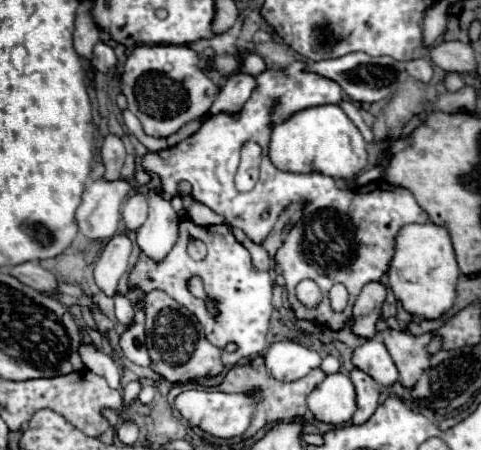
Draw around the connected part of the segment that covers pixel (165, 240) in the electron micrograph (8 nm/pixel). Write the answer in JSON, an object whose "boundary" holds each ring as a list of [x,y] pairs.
{"boundary":[[[148,191],[148,219],[146,223],[138,229],[138,247],[146,255],[150,255],[156,261],[162,261],[176,243],[178,237],[178,221],[180,215],[174,211],[172,203],[164,199],[162,193],[158,191]]]}

